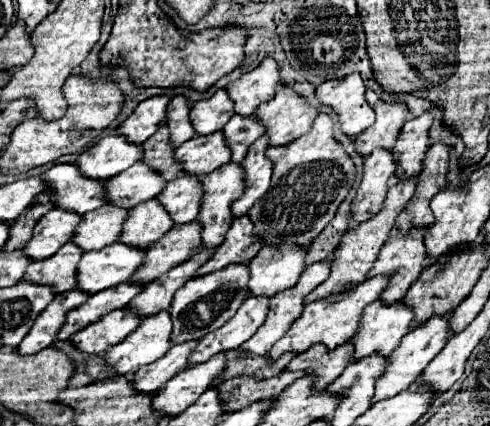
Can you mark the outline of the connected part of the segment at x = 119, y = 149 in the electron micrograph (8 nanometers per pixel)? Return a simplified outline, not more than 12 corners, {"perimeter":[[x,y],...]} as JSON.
{"perimeter":[[111,134],[73,162],[109,180],[141,160],[141,146]]}

